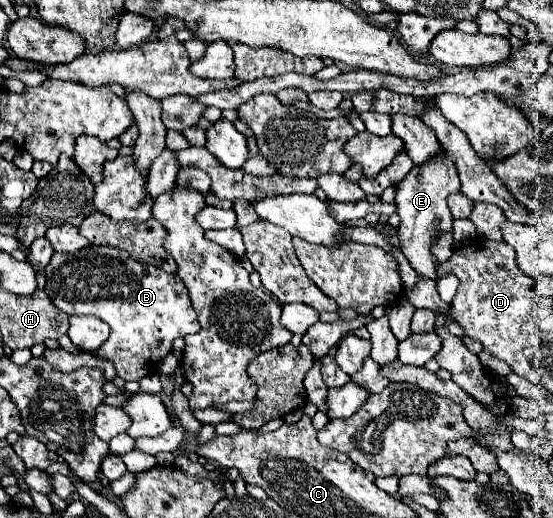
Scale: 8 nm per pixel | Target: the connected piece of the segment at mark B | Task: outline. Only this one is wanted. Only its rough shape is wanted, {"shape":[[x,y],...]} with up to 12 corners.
{"shape":[[113,246],[53,254],[45,292],[109,324],[93,354],[141,380],[199,330],[177,274]]}

